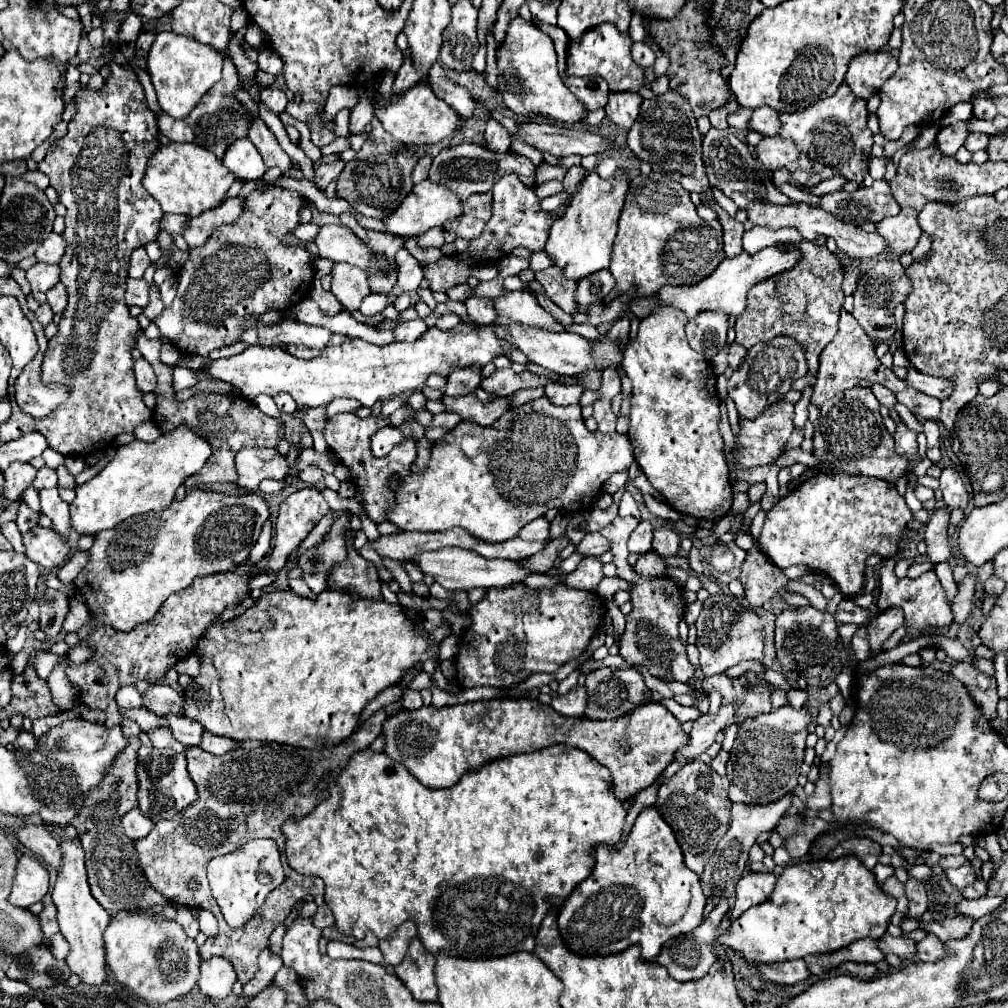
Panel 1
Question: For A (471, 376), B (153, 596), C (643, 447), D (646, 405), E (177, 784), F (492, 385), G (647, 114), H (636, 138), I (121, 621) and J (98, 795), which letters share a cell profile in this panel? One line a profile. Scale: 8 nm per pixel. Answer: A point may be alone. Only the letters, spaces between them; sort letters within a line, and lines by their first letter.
A
B I
C D
E
F
G H
J

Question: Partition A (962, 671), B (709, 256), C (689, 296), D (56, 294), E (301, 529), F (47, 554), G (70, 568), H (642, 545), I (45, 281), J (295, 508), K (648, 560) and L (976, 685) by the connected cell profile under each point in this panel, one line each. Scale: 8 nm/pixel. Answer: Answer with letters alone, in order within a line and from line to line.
A L
B
C
D
E J
F
G
H
I
K

